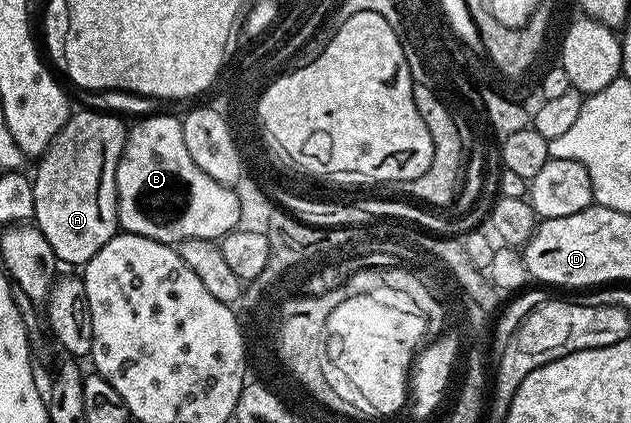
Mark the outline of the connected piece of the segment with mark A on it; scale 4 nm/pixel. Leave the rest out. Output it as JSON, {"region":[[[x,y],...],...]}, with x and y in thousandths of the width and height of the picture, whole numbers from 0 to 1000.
{"region":[[[154,258],[128,260],[113,270],[111,284],[59,378],[60,397],[51,407],[55,452],[51,525],[70,560],[76,560],[76,579],[82,579],[82,598],[98,626],[135,626],[190,546],[184,400],[190,390],[203,300],[185,270]]]}

